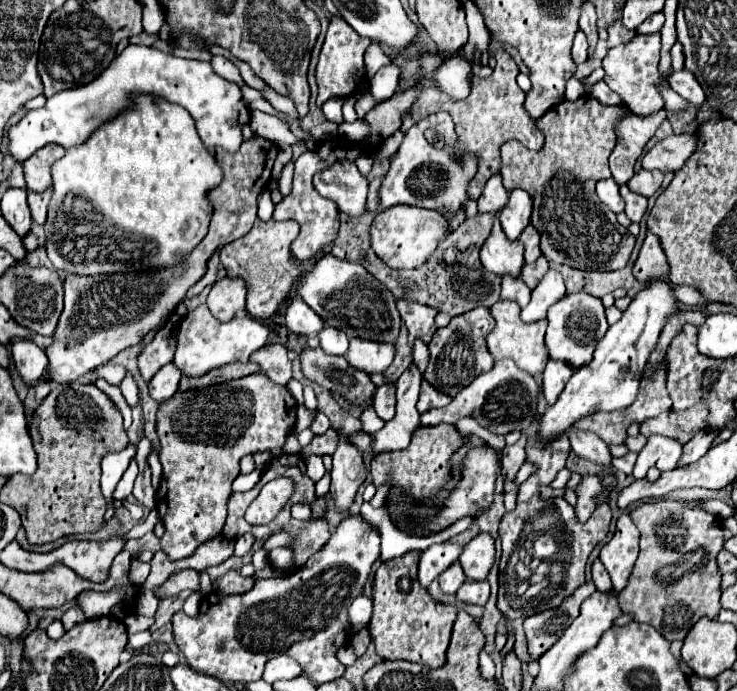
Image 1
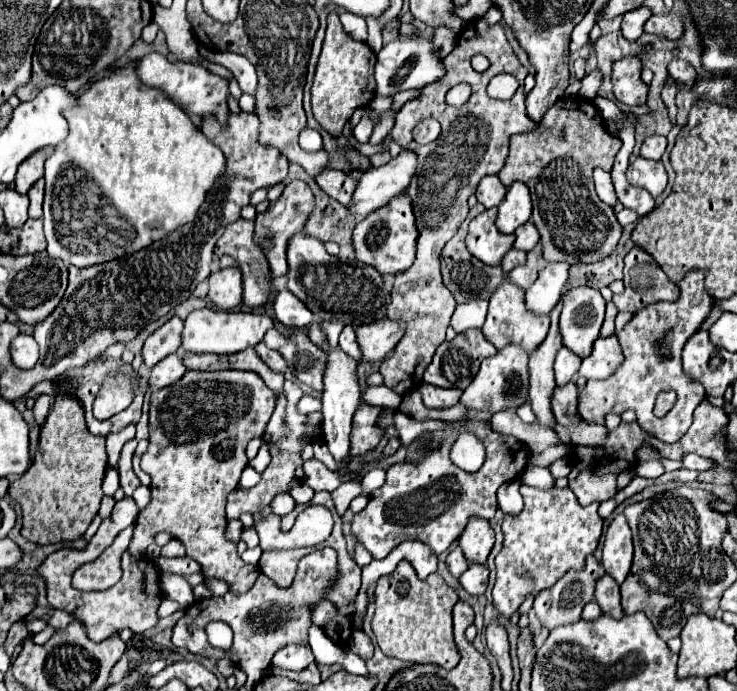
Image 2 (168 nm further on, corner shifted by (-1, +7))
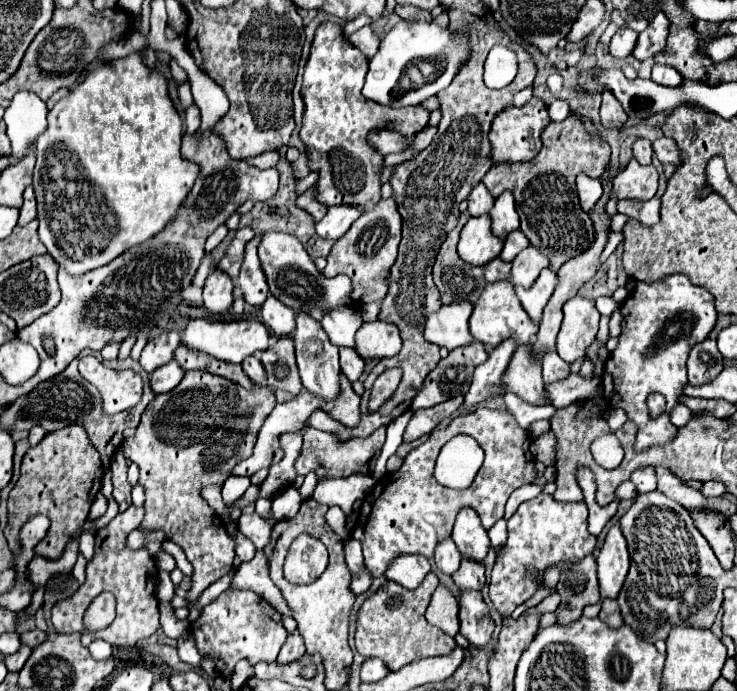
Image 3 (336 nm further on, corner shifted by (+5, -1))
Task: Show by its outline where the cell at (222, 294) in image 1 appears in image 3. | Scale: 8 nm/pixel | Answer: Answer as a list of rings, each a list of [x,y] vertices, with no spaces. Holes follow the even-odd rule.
[[[214,270],[204,284],[204,308],[212,314],[224,314],[232,306],[232,278],[220,270]]]

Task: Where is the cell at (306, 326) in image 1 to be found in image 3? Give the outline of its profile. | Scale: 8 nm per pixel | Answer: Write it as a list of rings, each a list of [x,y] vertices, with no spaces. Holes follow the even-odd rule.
[[[270,294],[262,304],[262,322],[276,336],[290,336],[296,330],[296,312]]]

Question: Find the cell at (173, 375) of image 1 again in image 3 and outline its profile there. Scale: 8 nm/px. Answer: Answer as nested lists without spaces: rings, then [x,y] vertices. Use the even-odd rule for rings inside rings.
[[[172,360],[172,362],[160,366],[156,372],[150,374],[150,388],[154,394],[170,392],[172,388],[178,386],[182,376],[184,376],[184,370],[178,366],[176,360]]]

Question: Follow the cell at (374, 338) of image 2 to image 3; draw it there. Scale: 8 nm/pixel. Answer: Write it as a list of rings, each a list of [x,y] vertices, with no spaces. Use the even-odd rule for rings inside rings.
[[[364,322],[356,332],[356,352],[362,358],[380,360],[386,356],[396,356],[402,348],[400,330],[396,324],[388,322]]]

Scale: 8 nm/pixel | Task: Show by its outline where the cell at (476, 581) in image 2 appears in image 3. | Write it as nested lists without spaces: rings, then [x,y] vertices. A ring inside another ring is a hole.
[[[462,560],[460,568],[452,574],[458,590],[482,590],[484,586],[484,566],[474,560]]]

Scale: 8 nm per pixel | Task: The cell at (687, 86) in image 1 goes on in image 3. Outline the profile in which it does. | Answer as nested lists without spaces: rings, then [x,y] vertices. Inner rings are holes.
[[[656,64],[652,68],[652,80],[656,84],[664,84],[664,86],[676,86],[676,84],[682,84],[682,74],[672,68],[672,66],[666,66],[666,64]]]

